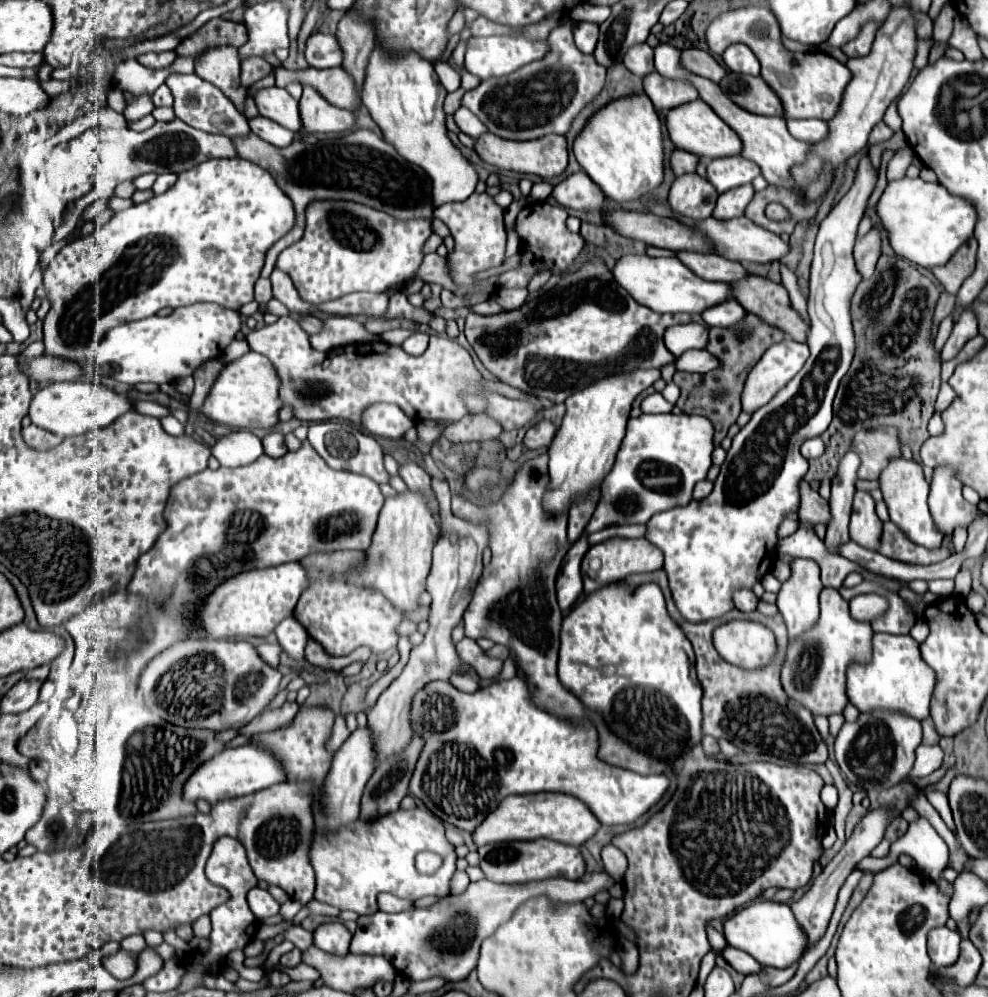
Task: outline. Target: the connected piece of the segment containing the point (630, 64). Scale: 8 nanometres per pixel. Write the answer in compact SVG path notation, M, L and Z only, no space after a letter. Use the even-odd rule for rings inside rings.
M638 43L632 45L626 55L624 55L624 65L638 77L648 75L654 71L654 61L652 61L652 47L648 43Z

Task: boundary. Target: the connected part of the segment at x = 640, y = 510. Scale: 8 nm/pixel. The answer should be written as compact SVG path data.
M666 413L666 415L640 415L636 419L630 419L628 427L626 427L626 437L624 437L618 457L616 457L616 463L614 463L612 471L606 475L606 479L602 481L600 501L582 535L588 535L594 531L612 527L612 525L648 523L650 517L660 511L690 503L694 485L698 481L706 479L706 473L712 465L712 461L710 461L710 455L714 451L712 437L714 437L712 423L700 415Z

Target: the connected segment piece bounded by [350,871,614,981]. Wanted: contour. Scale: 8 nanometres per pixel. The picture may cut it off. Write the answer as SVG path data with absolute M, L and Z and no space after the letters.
M604 871L586 873L576 881L556 877L524 885L500 885L482 879L470 883L462 895L448 895L428 909L412 907L394 915L378 911L374 915L360 917L350 951L356 955L382 955L400 975L406 975L412 981L424 981L436 975L442 975L446 981L462 981L476 967L482 941L506 923L528 899L544 895L558 905L578 903L602 889L610 889L612 885L614 879Z

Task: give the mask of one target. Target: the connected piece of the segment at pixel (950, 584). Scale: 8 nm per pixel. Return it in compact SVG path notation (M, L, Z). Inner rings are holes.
M942 579L942 581L930 581L930 591L936 593L936 595L942 595L942 597L948 597L954 589L954 581L952 579Z

